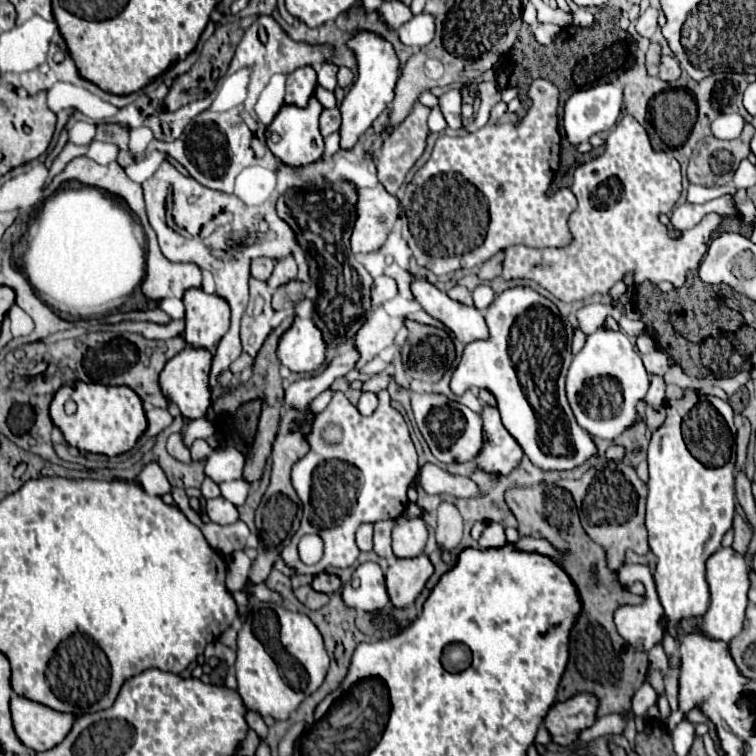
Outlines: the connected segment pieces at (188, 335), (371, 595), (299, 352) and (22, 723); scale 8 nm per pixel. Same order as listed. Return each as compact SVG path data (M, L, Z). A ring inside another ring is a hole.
M202 288L188 290L182 300L186 306L184 340L192 348L214 348L230 326L228 304L216 294L206 294Z
M374 562L360 564L354 572L354 580L360 582L358 590L352 590L350 584L342 588L342 600L348 608L374 612L374 610L382 610L384 606L388 606L390 598L386 592L384 574L378 564Z
M296 318L278 344L280 362L292 372L314 372L326 360L326 340L320 328L306 318Z
M12 694L10 710L16 736L24 746L36 752L44 752L60 744L74 722L74 716L70 714L50 710L48 706L30 702L28 698L16 694Z

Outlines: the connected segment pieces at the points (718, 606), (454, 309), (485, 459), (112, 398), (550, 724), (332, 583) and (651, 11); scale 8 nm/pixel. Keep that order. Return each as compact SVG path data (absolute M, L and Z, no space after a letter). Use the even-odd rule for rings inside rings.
M732 548L716 550L706 562L706 578L708 578L710 596L712 596L710 610L706 612L704 618L690 620L690 626L704 630L712 638L730 642L742 630L742 624L744 624L744 612L748 606L748 590L750 590L748 572L750 572L750 568L748 568L746 558L742 554L734 552Z
M412 278L410 284L414 300L434 318L438 318L446 328L454 332L454 336L468 344L488 336L488 326L484 316L476 308L468 308L456 300L452 300L446 292L438 290L426 278Z
M484 406L482 420L484 420L484 446L478 452L476 464L486 474L508 476L512 470L518 468L524 452L520 444L502 426L498 408Z
M76 382L74 386L62 386L50 406L52 422L62 430L66 442L78 450L118 456L134 448L138 438L146 432L146 416L138 394L126 386L102 386ZM74 400L78 404L72 416L64 414L64 402Z
M580 694L566 702L554 704L546 714L544 724L550 730L554 742L568 746L576 742L576 736L582 728L596 720L596 708L598 700L592 694Z
M322 572L322 574L318 574L314 580L312 580L312 588L314 590L318 590L318 592L326 592L326 594L332 594L332 592L336 592L338 588L340 588L340 578L336 576L336 574L326 574L326 572Z
M646 8L640 18L638 18L638 24L636 24L636 30L638 34L646 36L646 38L652 38L652 34L658 30L658 16L660 16L660 10L656 8Z

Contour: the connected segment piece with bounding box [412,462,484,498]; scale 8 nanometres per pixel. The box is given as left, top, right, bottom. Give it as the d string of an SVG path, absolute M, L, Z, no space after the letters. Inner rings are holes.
M426 462L418 468L418 474L414 476L412 486L422 486L428 494L438 496L456 496L456 498L480 498L484 492L478 488L478 484L472 478L466 476L454 476L440 466Z

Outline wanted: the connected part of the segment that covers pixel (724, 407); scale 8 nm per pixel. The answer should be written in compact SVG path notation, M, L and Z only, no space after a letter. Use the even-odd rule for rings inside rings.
M708 396L708 397L700 397L699 400L701 401L708 401L710 402L718 413L723 417L726 418L726 422L728 422L728 427L733 435L736 433L736 427L734 425L734 412L731 406L727 401L724 401L715 396Z

